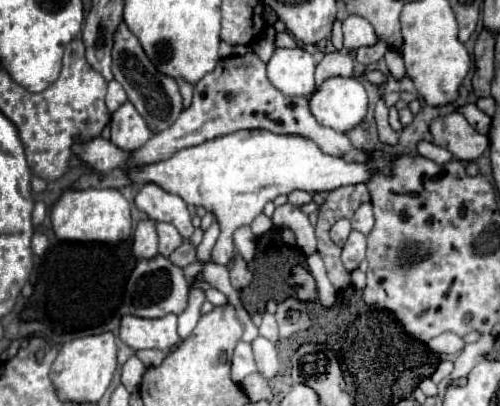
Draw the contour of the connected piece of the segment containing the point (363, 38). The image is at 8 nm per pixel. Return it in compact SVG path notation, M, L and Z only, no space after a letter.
M349 16L343 20L343 46L347 50L357 50L361 46L371 46L377 40L373 26L361 16Z

